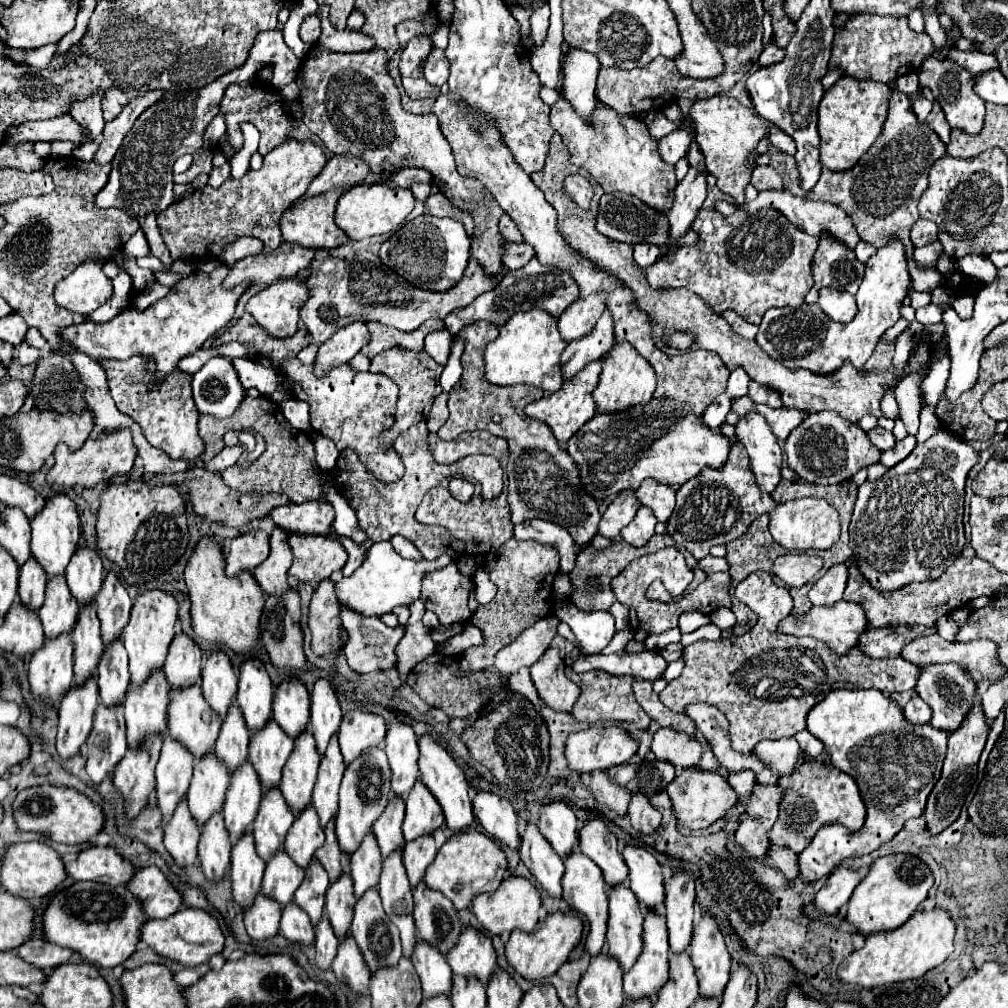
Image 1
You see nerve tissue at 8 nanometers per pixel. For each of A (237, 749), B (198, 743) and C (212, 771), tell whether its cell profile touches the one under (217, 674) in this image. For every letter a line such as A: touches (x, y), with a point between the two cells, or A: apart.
A: touches (228, 709)
B: touches (208, 702)
C: apart

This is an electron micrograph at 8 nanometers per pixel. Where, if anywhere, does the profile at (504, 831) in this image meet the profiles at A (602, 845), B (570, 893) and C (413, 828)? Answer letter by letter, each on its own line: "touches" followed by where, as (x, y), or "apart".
A: apart
B: apart
C: apart

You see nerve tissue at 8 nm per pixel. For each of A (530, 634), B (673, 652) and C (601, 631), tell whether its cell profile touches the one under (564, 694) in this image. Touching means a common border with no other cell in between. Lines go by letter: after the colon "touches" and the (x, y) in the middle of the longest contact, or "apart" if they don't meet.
A: touches (539, 657)
B: apart
C: apart

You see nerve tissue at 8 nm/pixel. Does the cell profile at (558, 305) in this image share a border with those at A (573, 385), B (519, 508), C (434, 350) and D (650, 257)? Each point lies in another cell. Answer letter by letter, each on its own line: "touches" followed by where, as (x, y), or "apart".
A: apart
B: touches (480, 320)
C: touches (450, 332)
D: apart

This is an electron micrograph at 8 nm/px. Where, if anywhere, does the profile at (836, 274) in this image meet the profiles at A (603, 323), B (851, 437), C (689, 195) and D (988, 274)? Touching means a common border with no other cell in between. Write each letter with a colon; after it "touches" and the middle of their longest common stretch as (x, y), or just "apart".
A: apart
B: apart
C: apart
D: apart

